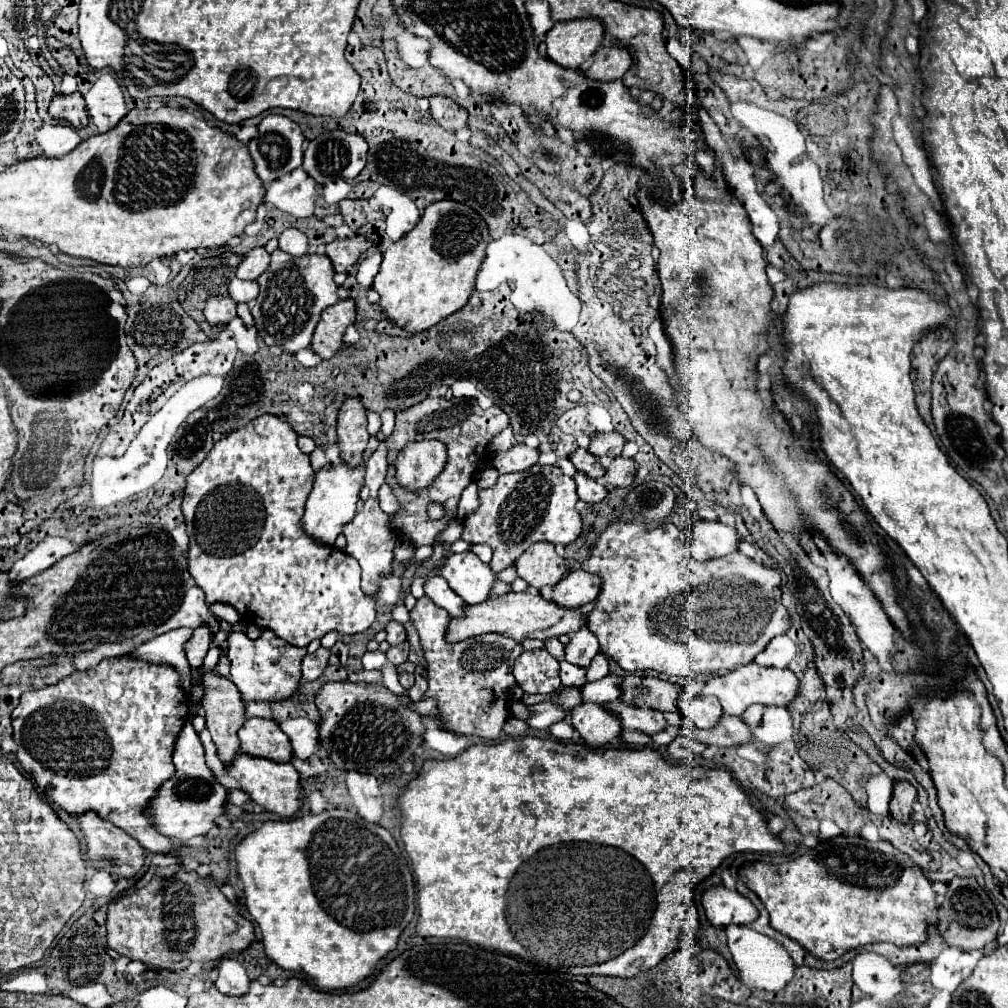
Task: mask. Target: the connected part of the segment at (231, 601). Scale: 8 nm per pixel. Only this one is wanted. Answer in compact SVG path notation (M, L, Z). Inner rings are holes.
M262 415L262 419L232 431L188 475L182 513L190 537L188 569L204 591L206 603L228 603L250 625L270 629L290 645L308 647L312 639L322 639L330 631L348 635L366 631L374 623L376 601L362 593L360 567L350 555L312 541L300 527L304 503L314 483L314 469L296 439L296 431L274 415Z

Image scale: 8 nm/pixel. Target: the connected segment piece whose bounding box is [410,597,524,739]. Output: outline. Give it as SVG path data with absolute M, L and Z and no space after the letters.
M428 597L416 601L410 617L414 621L414 627L418 629L424 657L428 659L428 691L424 697L434 697L442 713L442 723L436 721L436 725L458 735L498 739L502 733L502 725L510 717L508 691L516 685L512 667L516 657L524 651L522 645L498 633L478 635L456 645L448 645L444 641L444 635L450 617Z

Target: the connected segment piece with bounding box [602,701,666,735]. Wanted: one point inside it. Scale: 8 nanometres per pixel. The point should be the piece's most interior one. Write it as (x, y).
(650, 721)

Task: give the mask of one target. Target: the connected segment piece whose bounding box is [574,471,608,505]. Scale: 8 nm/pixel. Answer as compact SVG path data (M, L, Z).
M580 471L576 473L574 481L576 481L576 485L578 485L578 497L580 497L584 503L590 503L590 505L600 503L600 501L606 497L606 493L608 493L604 485L596 483L596 481L590 479L590 477L584 477Z

